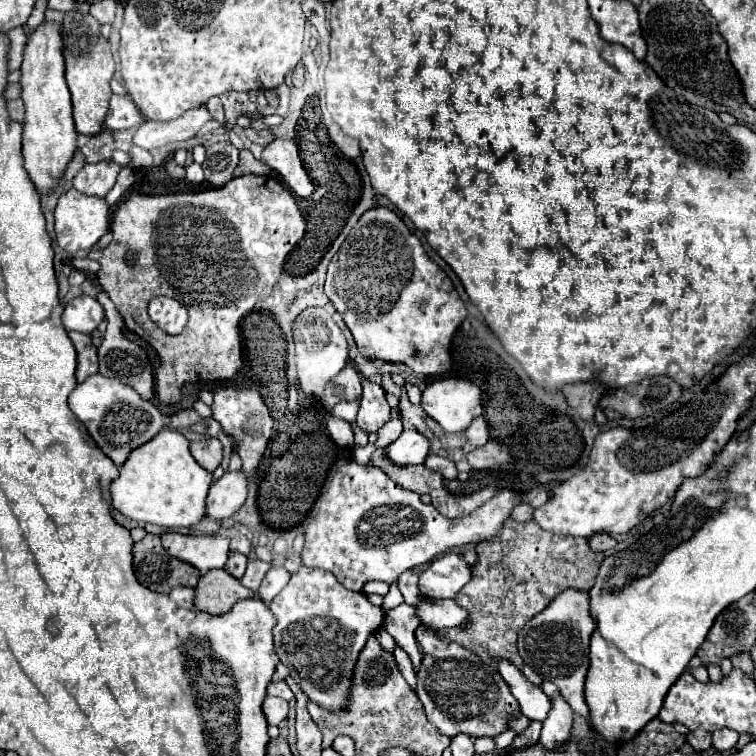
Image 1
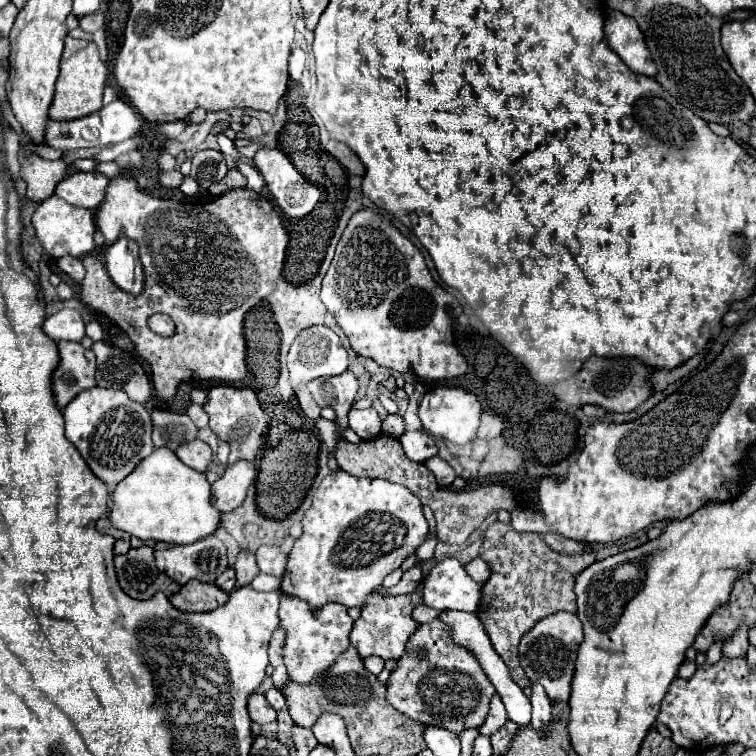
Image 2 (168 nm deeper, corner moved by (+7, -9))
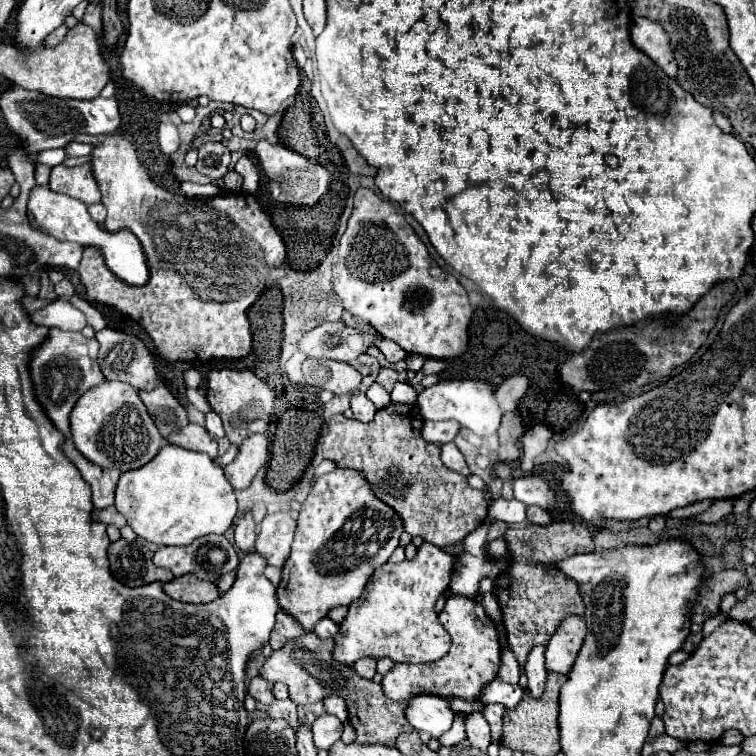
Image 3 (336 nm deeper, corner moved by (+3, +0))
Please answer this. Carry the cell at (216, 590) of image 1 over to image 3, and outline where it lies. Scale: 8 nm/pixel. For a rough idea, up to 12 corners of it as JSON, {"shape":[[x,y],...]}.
{"shape":[[193,573],[165,583],[183,603],[209,603],[221,595],[215,583]]}

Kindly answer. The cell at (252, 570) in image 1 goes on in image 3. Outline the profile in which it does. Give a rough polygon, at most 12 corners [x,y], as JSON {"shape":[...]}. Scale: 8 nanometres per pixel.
{"shape":[[251,513],[239,517],[235,543],[239,551],[255,551],[255,523]]}

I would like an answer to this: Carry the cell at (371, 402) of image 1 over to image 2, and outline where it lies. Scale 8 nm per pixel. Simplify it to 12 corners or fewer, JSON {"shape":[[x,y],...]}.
{"shape":[[375,408],[351,410],[349,426],[361,440],[381,432]]}

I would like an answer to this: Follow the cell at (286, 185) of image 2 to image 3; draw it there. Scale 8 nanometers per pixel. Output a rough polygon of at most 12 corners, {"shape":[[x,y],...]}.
{"shape":[[283,145],[255,153],[279,203],[313,207],[329,189],[325,167]]}

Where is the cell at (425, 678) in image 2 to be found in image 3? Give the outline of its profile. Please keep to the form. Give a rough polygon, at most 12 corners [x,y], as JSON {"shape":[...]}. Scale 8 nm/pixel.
{"shape":[[453,595],[439,613],[445,657],[395,663],[393,701],[437,695],[477,701],[497,677],[501,649],[483,607]]}

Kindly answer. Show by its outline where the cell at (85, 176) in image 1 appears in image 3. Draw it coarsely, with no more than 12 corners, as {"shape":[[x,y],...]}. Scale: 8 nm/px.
{"shape":[[89,163],[53,167],[49,189],[85,205],[101,201]]}

